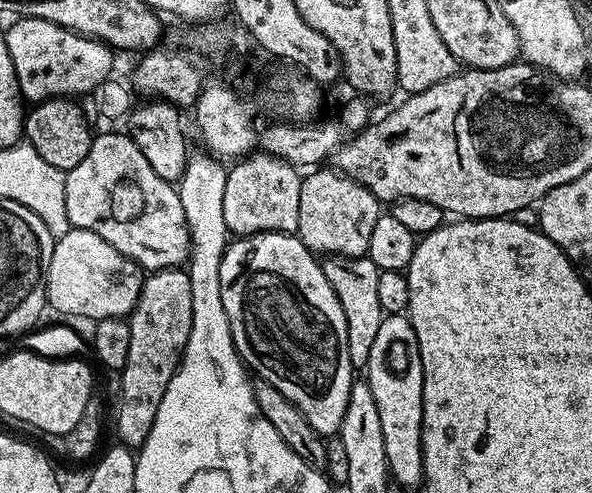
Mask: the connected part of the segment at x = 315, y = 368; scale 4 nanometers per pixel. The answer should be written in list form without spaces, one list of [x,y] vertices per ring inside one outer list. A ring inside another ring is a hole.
[[[260,232],[254,236],[243,236],[234,239],[225,248],[223,262],[219,262],[219,286],[223,290],[223,307],[227,309],[227,322],[231,330],[231,338],[237,347],[241,359],[260,379],[271,382],[283,398],[287,398],[307,418],[311,430],[315,430],[323,438],[333,438],[340,433],[343,414],[347,414],[347,398],[355,383],[355,369],[347,354],[347,318],[343,318],[343,306],[339,306],[339,298],[335,298],[335,290],[331,282],[327,282],[327,274],[323,274],[321,260],[309,251],[296,234],[288,232]]]

